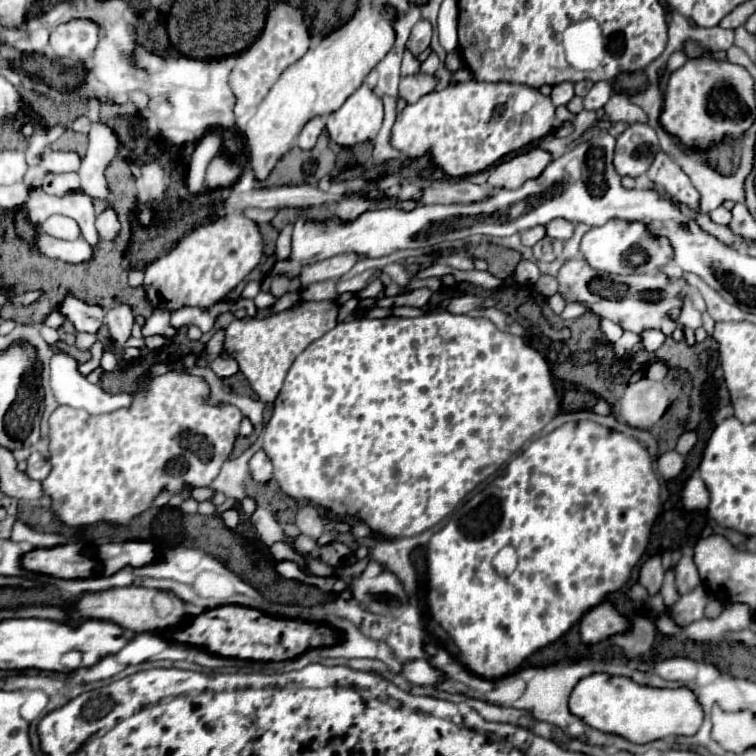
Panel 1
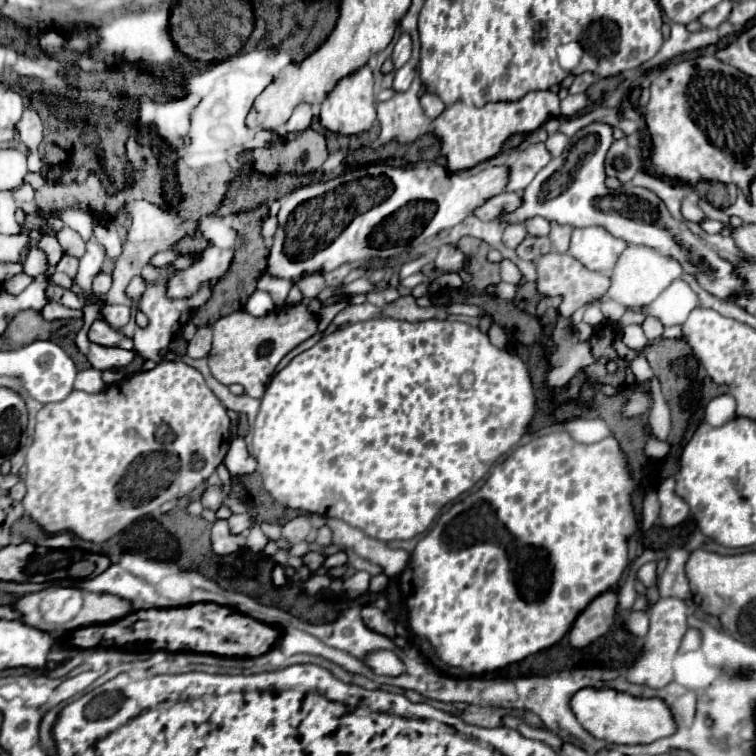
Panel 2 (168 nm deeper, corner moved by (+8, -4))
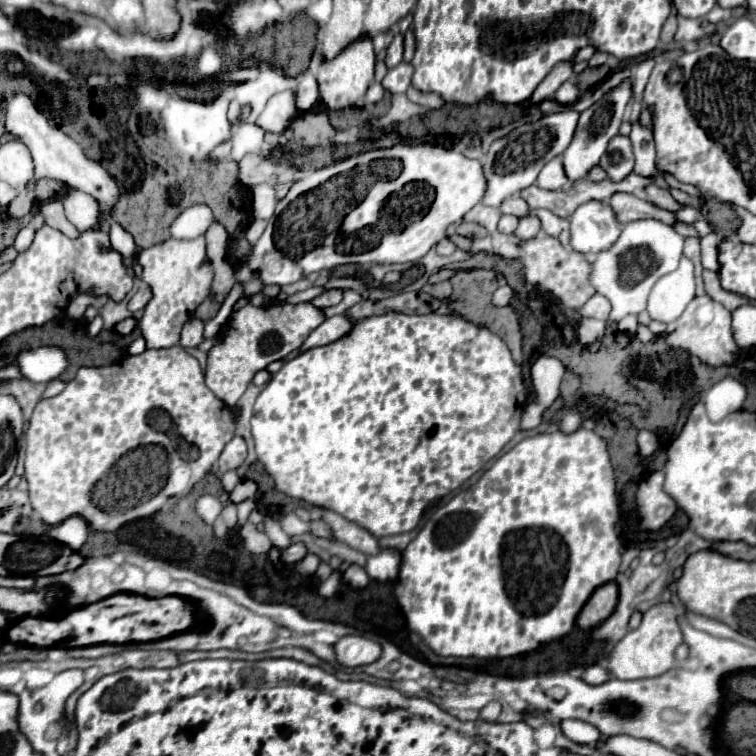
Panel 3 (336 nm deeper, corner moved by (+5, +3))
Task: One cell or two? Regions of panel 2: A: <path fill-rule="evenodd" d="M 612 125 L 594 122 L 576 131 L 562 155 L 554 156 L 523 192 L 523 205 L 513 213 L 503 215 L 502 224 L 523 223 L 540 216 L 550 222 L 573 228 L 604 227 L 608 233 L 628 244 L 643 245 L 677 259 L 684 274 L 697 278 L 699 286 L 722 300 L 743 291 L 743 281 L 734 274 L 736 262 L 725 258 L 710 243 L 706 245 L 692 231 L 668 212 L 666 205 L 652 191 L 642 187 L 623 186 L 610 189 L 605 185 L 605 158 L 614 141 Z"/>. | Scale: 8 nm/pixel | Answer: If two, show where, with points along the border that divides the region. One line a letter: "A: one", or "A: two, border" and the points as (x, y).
A: one

